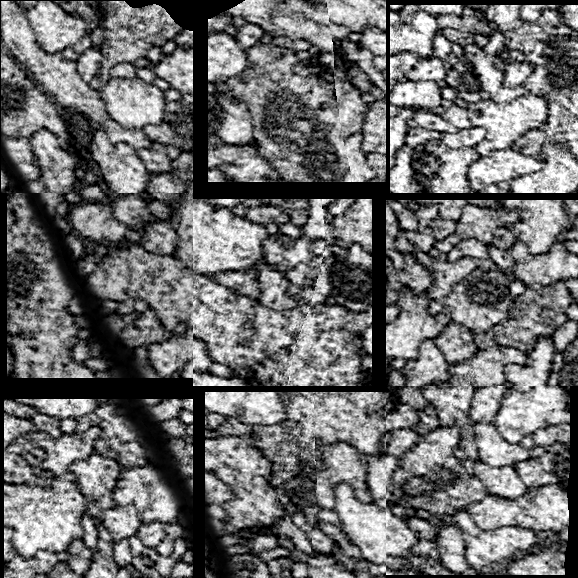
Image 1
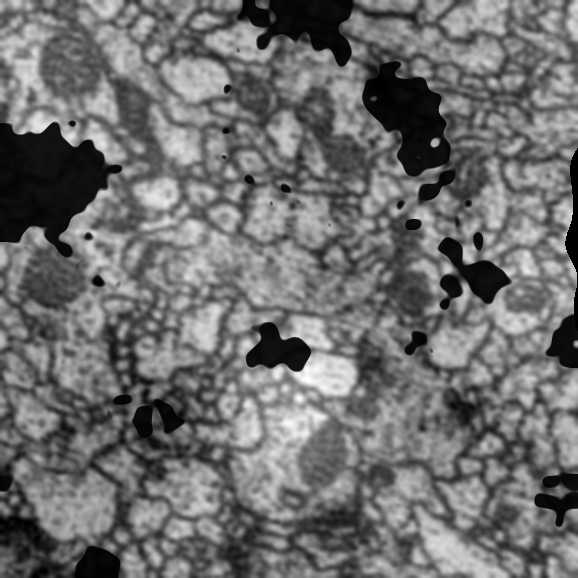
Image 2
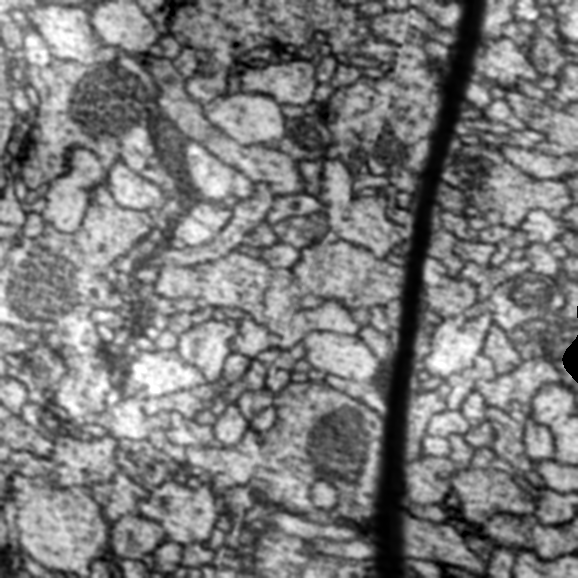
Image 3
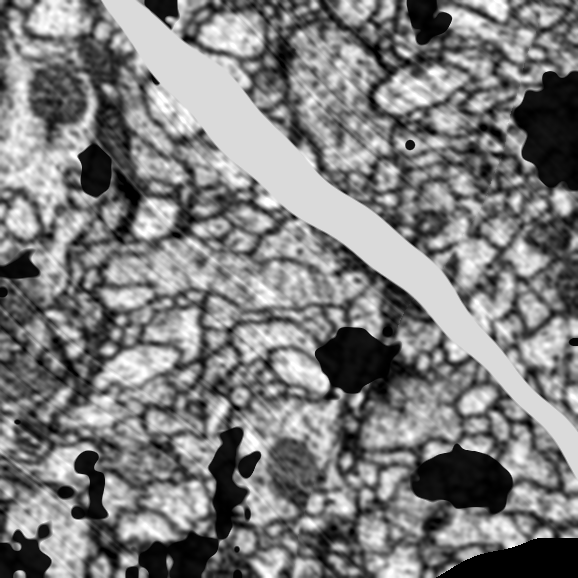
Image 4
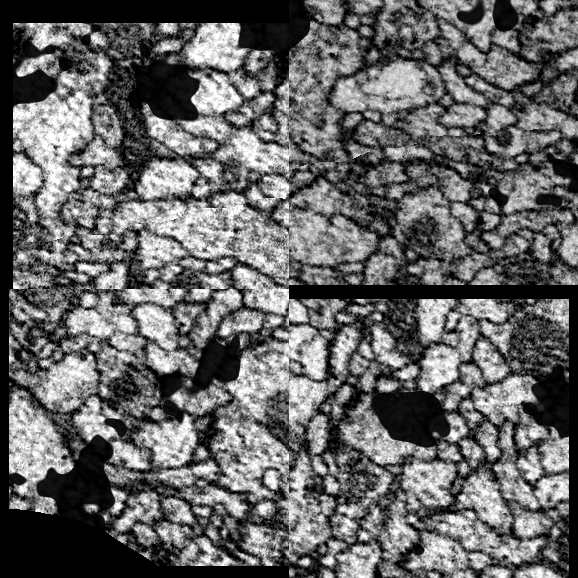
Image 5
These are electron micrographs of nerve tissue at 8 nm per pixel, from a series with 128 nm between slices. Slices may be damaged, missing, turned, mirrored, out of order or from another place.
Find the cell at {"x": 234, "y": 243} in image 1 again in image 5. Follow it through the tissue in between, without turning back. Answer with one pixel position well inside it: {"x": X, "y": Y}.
{"x": 322, "y": 196}

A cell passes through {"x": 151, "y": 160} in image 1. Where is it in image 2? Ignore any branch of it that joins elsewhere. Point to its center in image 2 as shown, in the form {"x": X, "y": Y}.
{"x": 217, "y": 146}

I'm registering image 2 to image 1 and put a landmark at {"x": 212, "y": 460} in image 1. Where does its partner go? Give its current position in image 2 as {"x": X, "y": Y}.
{"x": 292, "y": 433}

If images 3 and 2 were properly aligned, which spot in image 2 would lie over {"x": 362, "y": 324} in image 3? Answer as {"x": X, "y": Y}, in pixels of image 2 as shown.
{"x": 349, "y": 345}

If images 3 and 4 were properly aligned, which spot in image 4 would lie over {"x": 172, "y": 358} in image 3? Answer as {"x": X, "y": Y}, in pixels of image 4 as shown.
{"x": 137, "y": 348}

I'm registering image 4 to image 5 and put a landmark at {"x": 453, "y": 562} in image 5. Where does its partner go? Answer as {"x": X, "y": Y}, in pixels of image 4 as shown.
{"x": 506, "y": 541}

